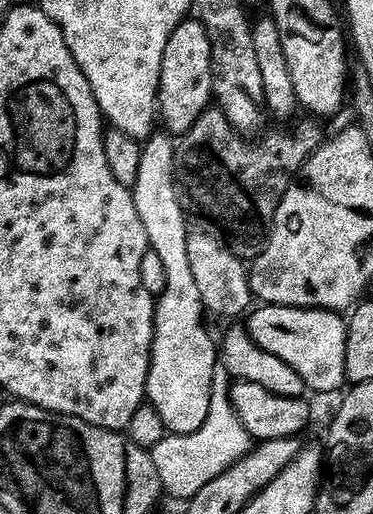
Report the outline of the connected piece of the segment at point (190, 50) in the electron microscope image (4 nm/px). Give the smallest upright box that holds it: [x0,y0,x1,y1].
[157,17,213,137]

